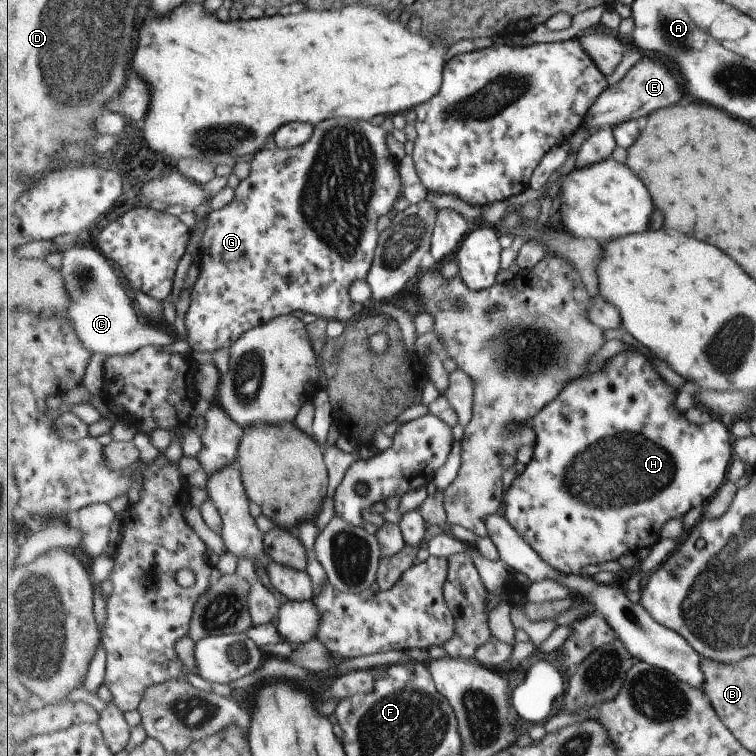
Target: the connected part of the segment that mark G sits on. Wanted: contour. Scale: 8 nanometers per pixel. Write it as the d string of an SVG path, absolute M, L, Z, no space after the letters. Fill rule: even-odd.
M333 118L319 126L315 126L313 140L309 140L304 146L296 148L283 148L276 145L272 149L259 151L251 160L248 177L240 182L234 192L233 199L223 208L213 210L208 214L206 229L200 244L200 256L198 265L200 275L191 290L190 305L184 314L184 324L187 330L187 340L193 350L199 352L217 352L221 348L230 348L245 335L245 332L253 328L271 323L281 314L291 314L295 310L303 313L311 313L328 321L351 320L362 310L361 304L355 304L351 300L351 286L355 280L366 280L369 272L372 272L373 260L376 249L379 247L380 233L377 232L377 222L381 216L394 214L393 206L403 194L403 184L399 176L400 162L389 152L387 142L387 130L383 126L373 126L365 120L345 120L345 118Z

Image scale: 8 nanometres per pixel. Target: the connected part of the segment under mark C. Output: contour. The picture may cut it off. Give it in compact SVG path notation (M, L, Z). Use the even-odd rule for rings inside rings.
M75 246L62 251L64 263L61 274L65 278L65 288L68 289L71 306L67 310L67 317L75 329L83 350L91 356L103 354L106 364L112 360L125 360L136 352L143 351L149 345L169 347L178 342L174 328L167 328L161 324L139 324L138 308L133 306L131 292L127 289L123 278L117 271L115 264L97 248L83 248Z

